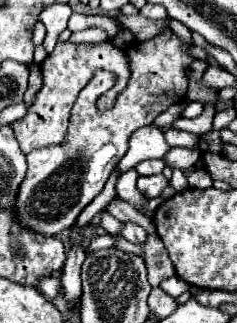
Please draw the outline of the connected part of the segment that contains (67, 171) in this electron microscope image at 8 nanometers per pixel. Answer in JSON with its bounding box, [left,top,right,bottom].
[16,30,192,236]

